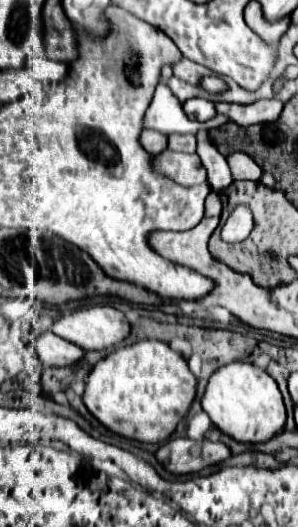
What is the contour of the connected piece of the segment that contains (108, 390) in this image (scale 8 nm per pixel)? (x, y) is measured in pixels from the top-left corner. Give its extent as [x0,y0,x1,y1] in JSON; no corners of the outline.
[84,340,196,444]

